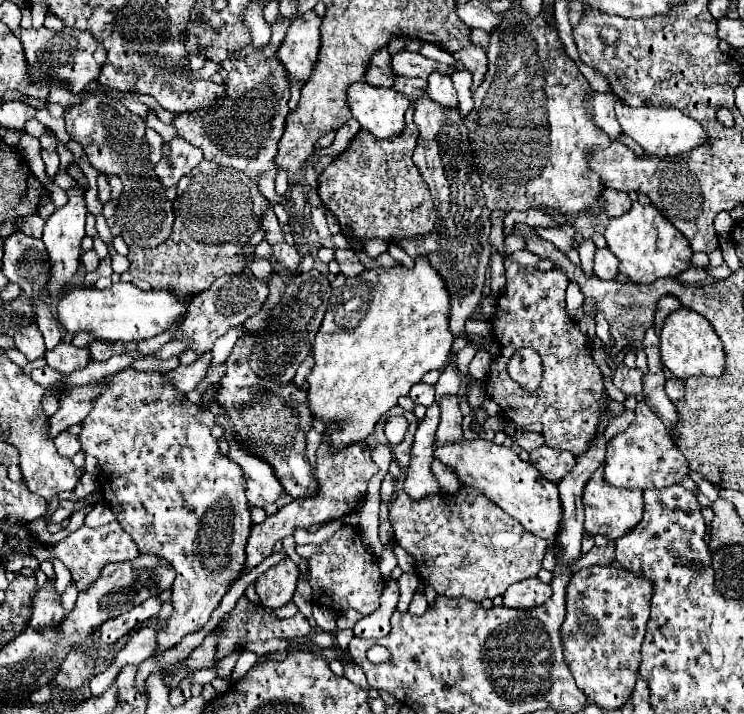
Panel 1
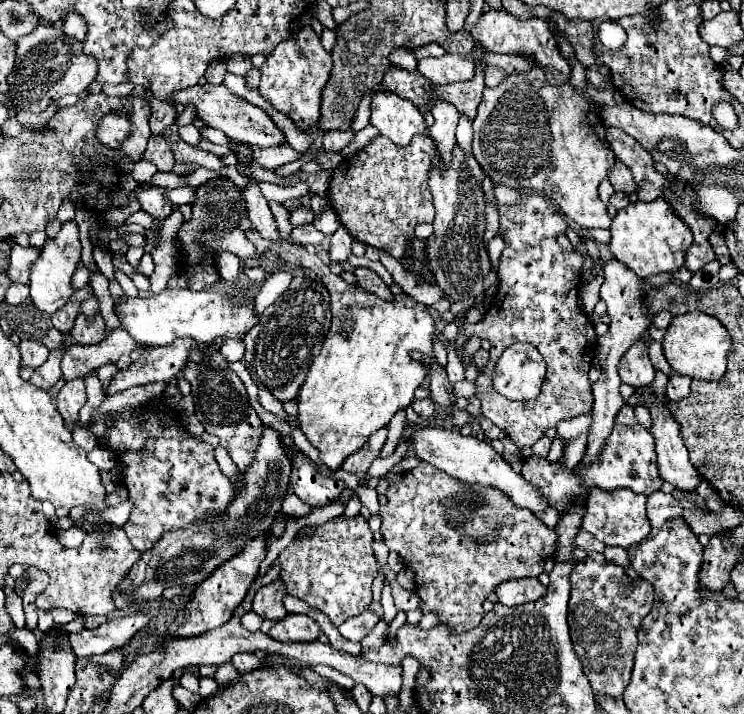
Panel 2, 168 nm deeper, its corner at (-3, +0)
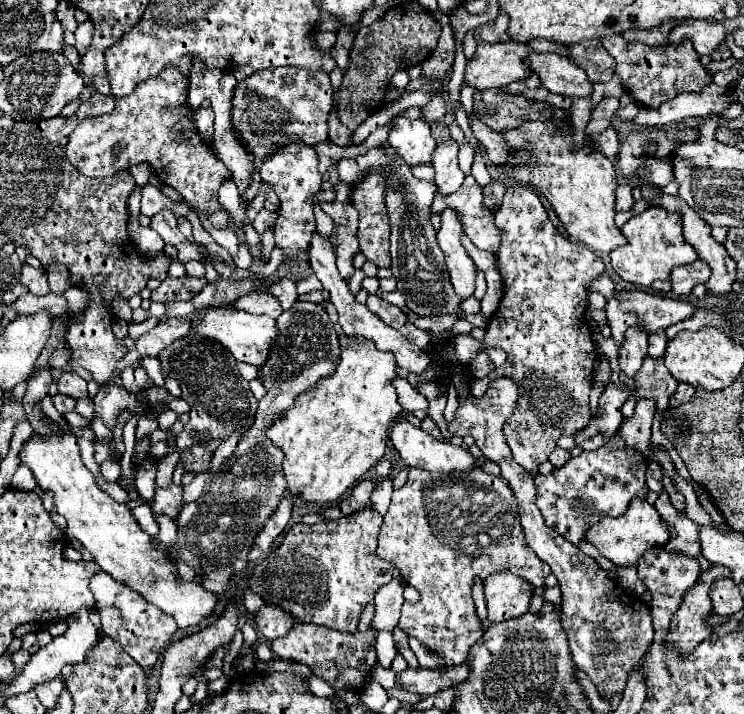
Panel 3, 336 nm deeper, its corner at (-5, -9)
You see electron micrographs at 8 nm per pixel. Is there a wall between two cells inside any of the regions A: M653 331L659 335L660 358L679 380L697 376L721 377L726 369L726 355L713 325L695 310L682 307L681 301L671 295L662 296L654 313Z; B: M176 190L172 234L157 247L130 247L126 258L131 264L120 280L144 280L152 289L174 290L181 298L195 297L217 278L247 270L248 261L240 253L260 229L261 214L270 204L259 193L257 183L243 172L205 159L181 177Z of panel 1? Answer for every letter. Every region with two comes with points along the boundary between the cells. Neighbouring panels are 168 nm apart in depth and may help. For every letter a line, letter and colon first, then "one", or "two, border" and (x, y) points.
A: two, border (682, 307), (675, 309), (664, 320), (659, 335)
B: one

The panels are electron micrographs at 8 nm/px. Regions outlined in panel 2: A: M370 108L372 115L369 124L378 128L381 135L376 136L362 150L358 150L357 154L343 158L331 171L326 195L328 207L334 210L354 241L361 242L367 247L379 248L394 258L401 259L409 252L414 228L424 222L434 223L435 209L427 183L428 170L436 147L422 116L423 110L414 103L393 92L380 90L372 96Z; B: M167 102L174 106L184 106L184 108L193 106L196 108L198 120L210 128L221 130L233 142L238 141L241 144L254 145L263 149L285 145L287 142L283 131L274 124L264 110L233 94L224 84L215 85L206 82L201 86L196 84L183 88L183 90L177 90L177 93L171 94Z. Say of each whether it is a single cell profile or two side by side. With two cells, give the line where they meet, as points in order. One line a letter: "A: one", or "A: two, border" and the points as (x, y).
A: two, border (427, 130), (417, 133), (405, 145), (398, 145), (384, 135), (380, 135)
B: one

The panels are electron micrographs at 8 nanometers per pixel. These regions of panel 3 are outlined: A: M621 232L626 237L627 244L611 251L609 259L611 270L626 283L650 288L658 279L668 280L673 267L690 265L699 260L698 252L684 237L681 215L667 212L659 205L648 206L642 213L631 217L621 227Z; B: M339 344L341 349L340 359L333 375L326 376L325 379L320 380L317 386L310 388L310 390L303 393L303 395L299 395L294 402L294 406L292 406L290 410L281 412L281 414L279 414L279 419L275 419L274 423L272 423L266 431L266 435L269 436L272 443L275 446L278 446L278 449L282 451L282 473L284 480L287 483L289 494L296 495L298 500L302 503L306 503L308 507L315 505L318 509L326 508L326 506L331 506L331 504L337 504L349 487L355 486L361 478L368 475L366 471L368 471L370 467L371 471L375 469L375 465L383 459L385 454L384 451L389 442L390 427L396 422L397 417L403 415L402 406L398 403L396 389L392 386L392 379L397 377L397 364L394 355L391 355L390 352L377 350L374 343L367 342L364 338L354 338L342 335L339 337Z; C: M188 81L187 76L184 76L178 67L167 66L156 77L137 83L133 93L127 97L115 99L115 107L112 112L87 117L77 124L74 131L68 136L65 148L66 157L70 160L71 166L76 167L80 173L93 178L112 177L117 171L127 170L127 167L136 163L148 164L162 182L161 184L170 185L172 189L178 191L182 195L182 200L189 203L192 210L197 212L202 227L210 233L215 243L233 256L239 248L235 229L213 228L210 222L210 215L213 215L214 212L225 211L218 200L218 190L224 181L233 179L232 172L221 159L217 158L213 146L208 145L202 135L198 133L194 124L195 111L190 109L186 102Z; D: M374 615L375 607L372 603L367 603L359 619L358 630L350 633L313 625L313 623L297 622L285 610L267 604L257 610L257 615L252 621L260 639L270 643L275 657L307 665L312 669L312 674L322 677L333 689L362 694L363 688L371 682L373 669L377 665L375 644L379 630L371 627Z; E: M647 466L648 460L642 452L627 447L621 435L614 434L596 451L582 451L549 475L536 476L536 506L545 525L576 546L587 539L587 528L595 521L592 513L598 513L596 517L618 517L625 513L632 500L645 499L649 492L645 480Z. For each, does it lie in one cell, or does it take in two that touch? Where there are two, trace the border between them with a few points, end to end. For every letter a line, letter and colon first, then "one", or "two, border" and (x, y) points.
A: one
B: one
C: one
D: two, border (296, 621), (285, 635), (275, 638), (270, 643)
E: one

